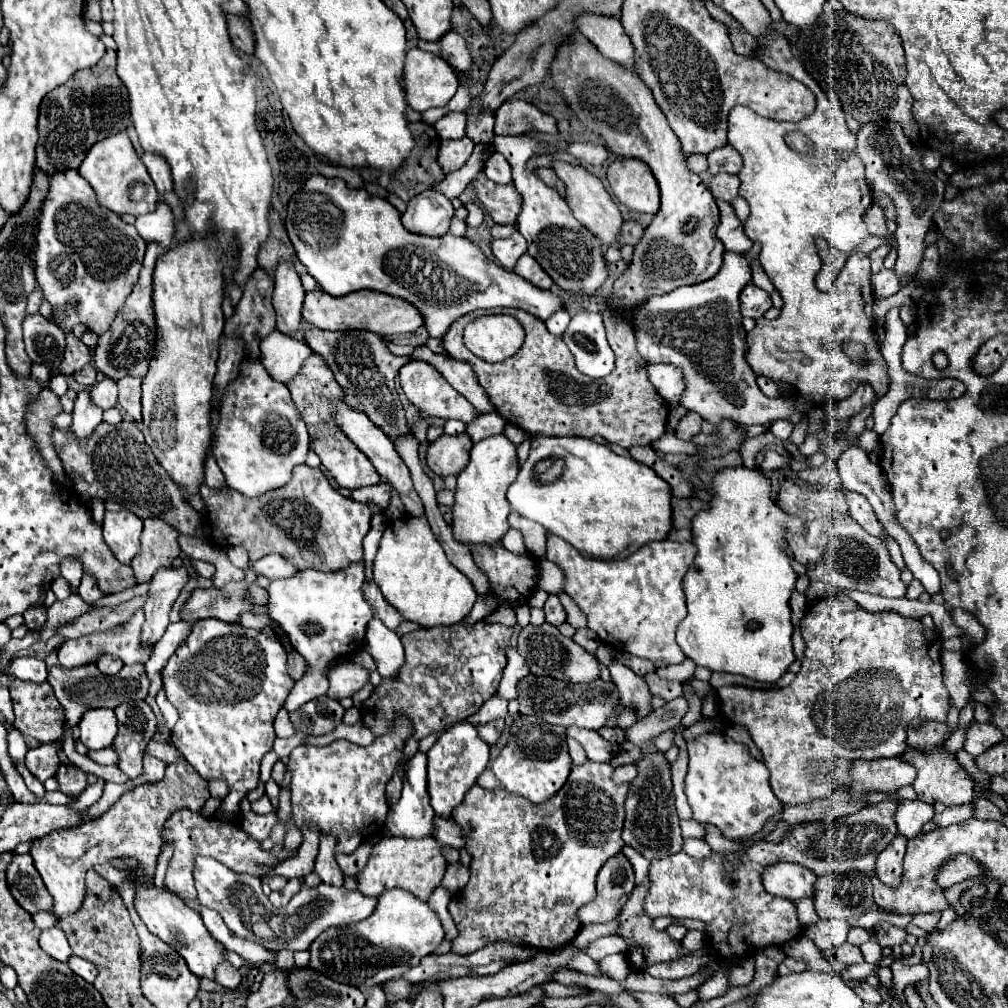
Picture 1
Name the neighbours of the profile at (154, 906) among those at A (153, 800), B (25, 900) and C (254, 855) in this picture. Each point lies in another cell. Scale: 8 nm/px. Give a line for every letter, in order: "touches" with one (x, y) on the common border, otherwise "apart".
A: touches (142, 880)
B: apart
C: touches (174, 893)

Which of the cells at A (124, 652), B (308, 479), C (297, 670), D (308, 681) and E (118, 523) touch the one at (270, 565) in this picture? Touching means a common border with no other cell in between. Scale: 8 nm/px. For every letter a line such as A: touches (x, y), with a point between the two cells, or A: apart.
A: apart
B: touches (280, 556)
C: apart
D: touches (285, 577)
E: apart

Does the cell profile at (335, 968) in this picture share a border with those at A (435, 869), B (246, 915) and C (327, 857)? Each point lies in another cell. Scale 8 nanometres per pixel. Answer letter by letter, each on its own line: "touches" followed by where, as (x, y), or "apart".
A: touches (407, 891)
B: touches (344, 923)
C: apart

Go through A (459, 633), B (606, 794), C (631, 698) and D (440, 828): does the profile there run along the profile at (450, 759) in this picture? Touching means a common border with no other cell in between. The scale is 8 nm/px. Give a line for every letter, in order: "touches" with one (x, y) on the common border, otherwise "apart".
A: touches (453, 723)
B: touches (463, 798)
C: apart
D: touches (443, 817)

